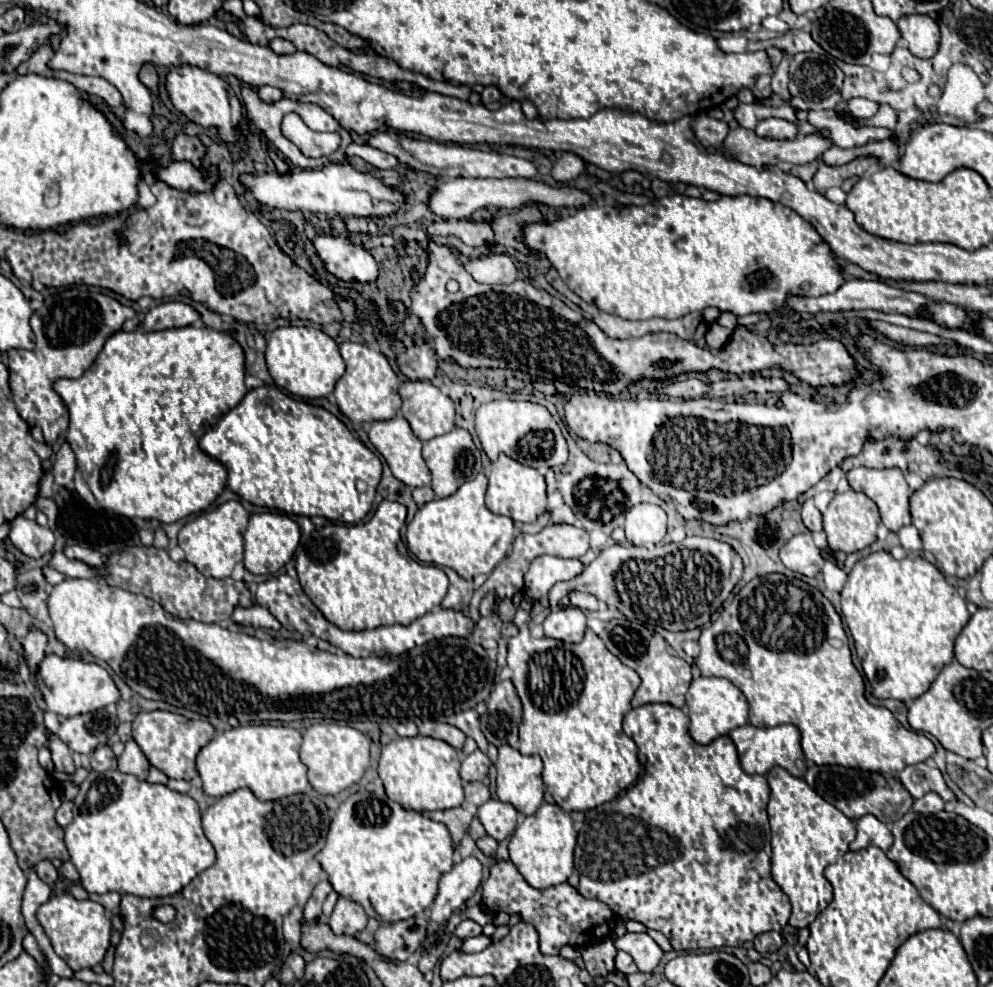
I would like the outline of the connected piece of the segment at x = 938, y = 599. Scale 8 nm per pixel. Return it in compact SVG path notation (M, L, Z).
M883 550L871 552L853 566L841 590L841 608L855 640L865 678L871 684L871 694L875 698L895 698L901 702L919 698L929 690L941 668L953 660L953 642L969 620L965 600L957 594L957 588L945 582L945 576L931 562L923 558L895 560Z

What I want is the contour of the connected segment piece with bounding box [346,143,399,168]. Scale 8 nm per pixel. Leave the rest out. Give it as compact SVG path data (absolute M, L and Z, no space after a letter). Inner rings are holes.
M356 143L349 144L349 148L346 148L346 155L349 158L361 156L369 164L373 164L375 168L395 168L399 164L399 160L387 152L381 152L381 150L371 148L371 146L359 146Z

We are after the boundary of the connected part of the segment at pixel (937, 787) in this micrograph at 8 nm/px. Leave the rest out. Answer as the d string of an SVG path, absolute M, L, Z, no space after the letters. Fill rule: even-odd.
M919 762L919 764L907 766L899 774L899 780L909 790L909 794L913 798L921 798L927 792L937 792L943 800L953 800L955 802L955 796L947 788L947 784L943 782L941 772L935 766L929 766L927 762Z

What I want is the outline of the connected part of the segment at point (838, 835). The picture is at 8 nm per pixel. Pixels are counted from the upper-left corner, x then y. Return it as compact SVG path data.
M773 768L767 774L767 782L771 788L767 804L771 824L771 875L791 900L793 912L789 924L793 928L807 928L833 900L833 888L823 870L849 850L851 840L855 840L855 820L825 802L805 780L791 776L783 768Z

